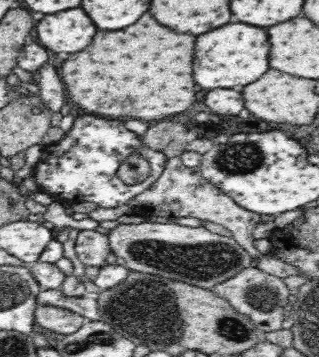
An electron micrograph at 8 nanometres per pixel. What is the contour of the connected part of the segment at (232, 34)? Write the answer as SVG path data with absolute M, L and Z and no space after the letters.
M227 23L197 37L193 59L193 77L197 85L205 89L231 89L257 81L265 71L269 71L269 39L265 29L245 23Z

